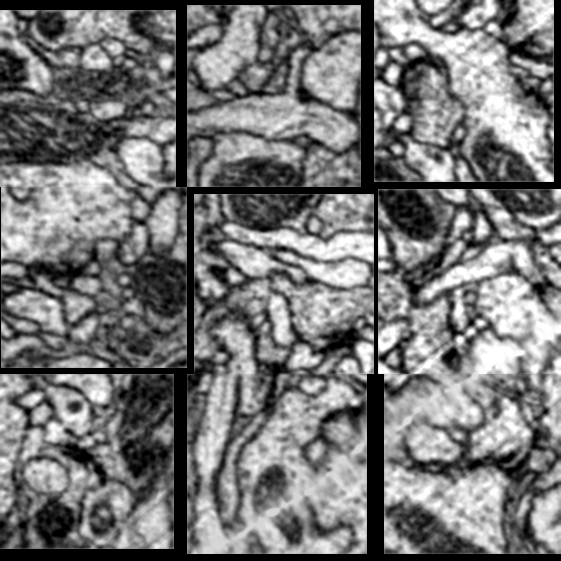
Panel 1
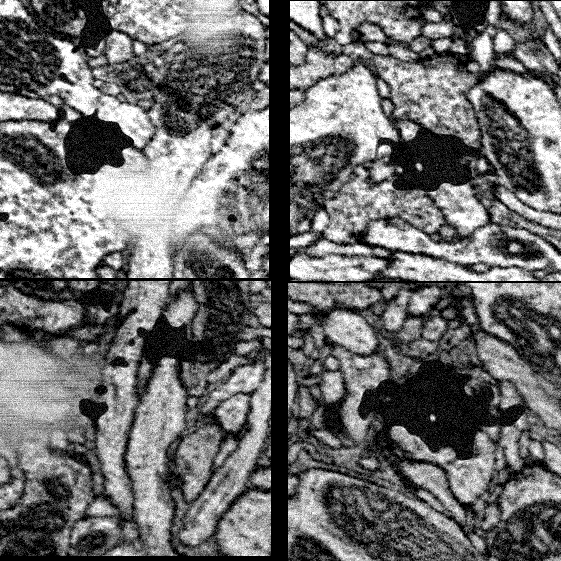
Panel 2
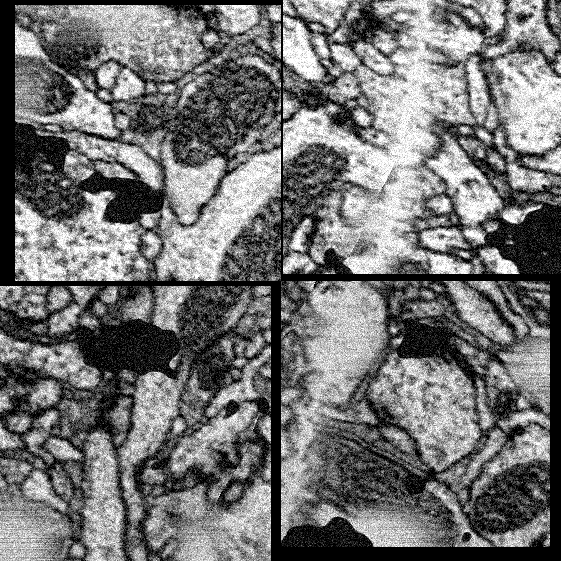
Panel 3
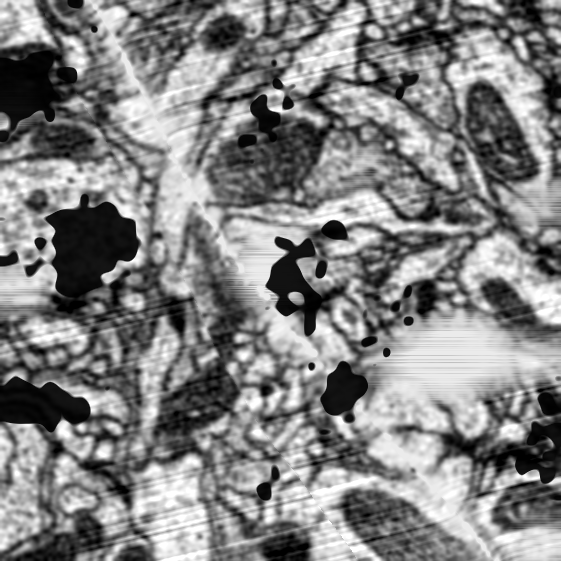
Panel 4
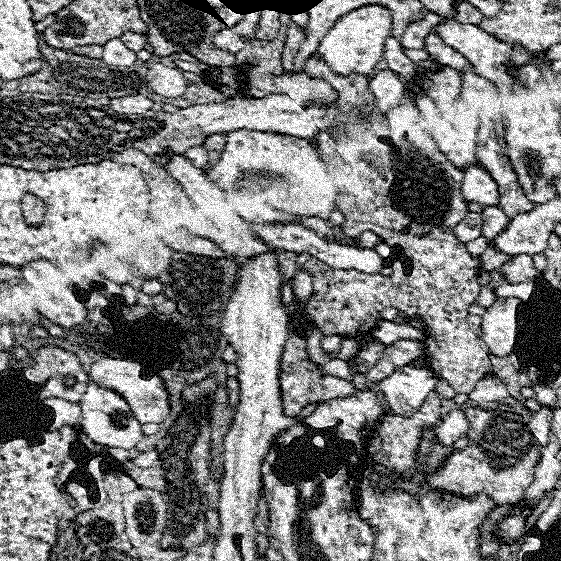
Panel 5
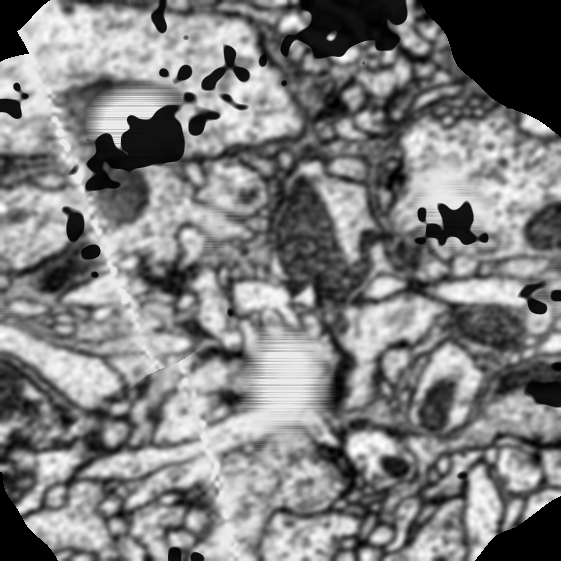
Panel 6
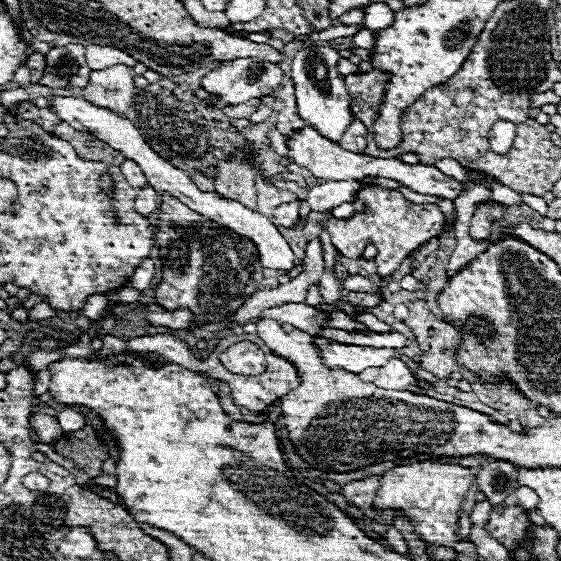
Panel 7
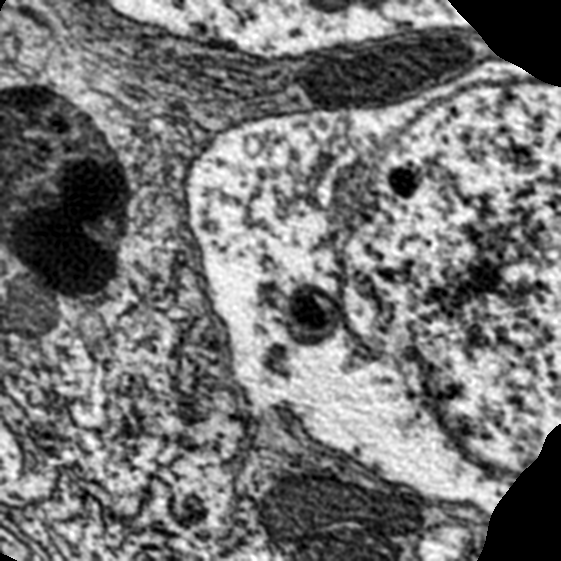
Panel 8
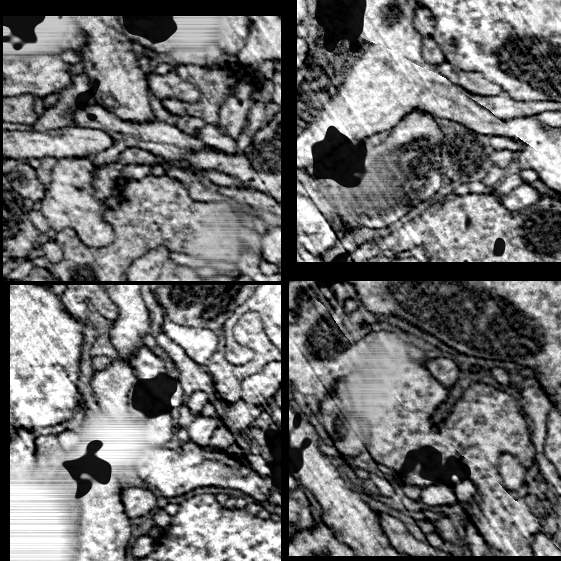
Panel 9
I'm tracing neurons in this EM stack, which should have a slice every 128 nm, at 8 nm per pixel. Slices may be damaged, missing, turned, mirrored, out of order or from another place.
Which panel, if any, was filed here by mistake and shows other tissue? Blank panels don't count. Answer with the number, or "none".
8

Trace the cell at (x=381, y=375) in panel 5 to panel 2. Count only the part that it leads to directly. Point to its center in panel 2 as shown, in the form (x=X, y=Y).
(x=424, y=299)

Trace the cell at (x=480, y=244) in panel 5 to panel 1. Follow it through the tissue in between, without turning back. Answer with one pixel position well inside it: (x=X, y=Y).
(x=460, y=320)

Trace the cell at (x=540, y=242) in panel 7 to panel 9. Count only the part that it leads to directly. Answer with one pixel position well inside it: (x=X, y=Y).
(x=373, y=53)

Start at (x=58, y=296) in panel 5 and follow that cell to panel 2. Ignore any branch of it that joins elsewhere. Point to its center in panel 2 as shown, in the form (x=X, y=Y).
(x=11, y=307)

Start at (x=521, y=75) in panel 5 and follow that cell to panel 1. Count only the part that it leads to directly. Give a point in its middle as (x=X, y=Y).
(x=537, y=69)

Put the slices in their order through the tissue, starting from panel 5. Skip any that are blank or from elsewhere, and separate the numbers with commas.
5, 1, 4, 2, 3, 9, 6, 7

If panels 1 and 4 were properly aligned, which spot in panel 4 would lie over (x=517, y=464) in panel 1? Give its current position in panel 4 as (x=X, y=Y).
(x=486, y=455)

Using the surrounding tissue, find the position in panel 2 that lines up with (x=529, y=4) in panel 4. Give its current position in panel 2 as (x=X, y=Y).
(x=551, y=27)

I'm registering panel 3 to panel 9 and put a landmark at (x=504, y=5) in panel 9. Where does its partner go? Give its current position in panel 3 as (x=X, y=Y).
(x=70, y=246)

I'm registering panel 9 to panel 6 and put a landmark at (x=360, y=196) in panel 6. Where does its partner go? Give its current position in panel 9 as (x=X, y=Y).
(x=117, y=529)

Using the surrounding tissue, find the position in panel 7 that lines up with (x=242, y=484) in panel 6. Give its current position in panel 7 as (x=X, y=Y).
(x=444, y=129)

